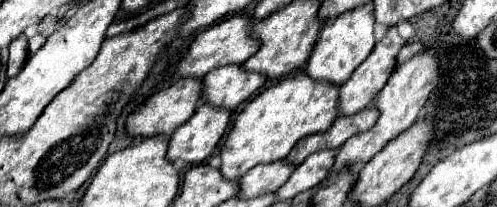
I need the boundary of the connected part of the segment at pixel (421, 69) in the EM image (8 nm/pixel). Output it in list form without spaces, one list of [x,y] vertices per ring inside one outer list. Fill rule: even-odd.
[[[433,48],[423,50],[415,56],[411,56],[407,62],[403,62],[387,80],[385,88],[379,92],[375,106],[379,108],[379,120],[375,122],[373,128],[369,128],[367,132],[361,132],[357,136],[351,136],[337,152],[335,158],[335,166],[331,168],[331,172],[337,172],[349,164],[365,164],[369,158],[373,158],[389,140],[393,140],[397,134],[401,134],[403,130],[407,130],[417,116],[421,114],[421,108],[425,106],[429,94],[433,88],[437,88],[439,84],[439,60],[437,60],[437,52]]]

